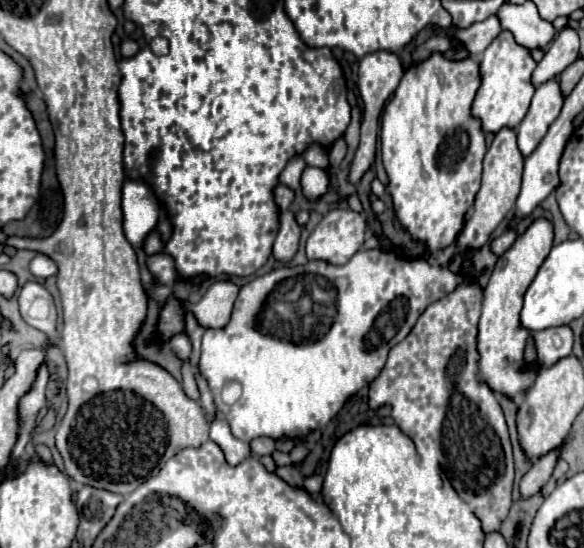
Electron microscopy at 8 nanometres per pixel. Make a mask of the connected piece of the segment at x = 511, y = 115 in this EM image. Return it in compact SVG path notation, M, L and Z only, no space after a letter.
M502 31L490 47L484 51L480 59L480 71L482 71L482 85L476 93L476 99L472 103L472 113L482 121L484 131L498 133L502 127L518 127L524 119L530 99L536 91L532 83L532 71L536 67L536 61L532 59L530 51L516 43L514 35L510 31Z

